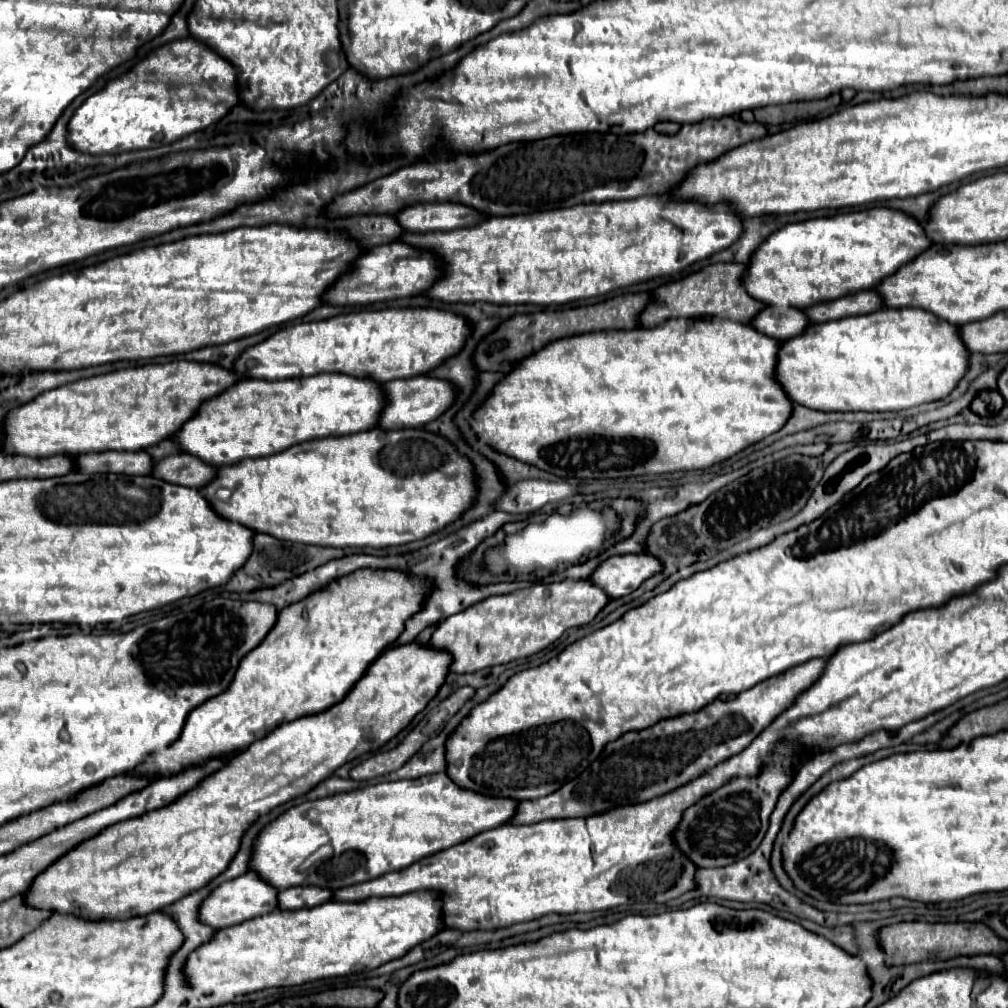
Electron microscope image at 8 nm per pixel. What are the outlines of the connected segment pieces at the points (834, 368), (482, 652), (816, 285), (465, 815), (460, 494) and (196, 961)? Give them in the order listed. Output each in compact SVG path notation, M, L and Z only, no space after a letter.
M880 308L872 314L864 314L864 316L856 316L856 318L840 318L840 322L824 322L820 326L808 326L802 334L784 340L780 344L778 350L778 358L776 358L776 370L774 370L774 378L780 386L784 386L786 396L800 406L812 408L812 410L820 410L820 412L856 412L856 410L864 410L864 412L886 412L886 410L904 410L904 408L912 408L918 404L926 404L926 402L934 402L934 400L942 400L946 398L954 386L958 384L958 380L966 374L968 370L968 356L964 354L964 350L960 350L960 342L956 342L956 326L948 326L948 322L940 322L940 318L936 318L934 314L928 314L926 310L916 310L916 308Z
M564 578L552 584L532 584L504 596L490 596L452 618L446 618L432 634L430 646L452 652L452 672L478 672L544 650L568 628L592 622L608 602L610 596L590 580Z
M868 208L848 214L836 214L830 218L812 218L786 224L784 228L776 230L768 240L764 240L764 244L760 244L750 258L750 264L742 278L742 286L746 294L766 306L792 306L804 310L804 306L814 306L816 302L836 300L878 286L886 276L894 274L902 264L916 258L928 246L930 242L922 226L912 216L900 210Z
M448 774L380 782L292 806L266 824L252 844L250 870L276 890L318 886L338 890L408 868L420 858L456 846L484 830L506 824L518 802L482 798L460 790Z
M372 428L340 438L308 440L268 458L248 458L240 464L218 466L216 476L202 488L202 496L220 518L238 522L252 532L270 534L278 540L332 548L386 548L422 540L456 520L468 508L468 502L476 498L472 474L472 464L442 436L422 428L394 432Z
M404 894L398 898L368 898L362 902L326 902L302 910L274 910L260 918L216 930L214 936L188 954L184 966L186 984L202 994L234 998L266 988L300 986L314 980L338 978L378 968L394 958L404 956L416 944L430 940L440 932L440 900L436 894Z

